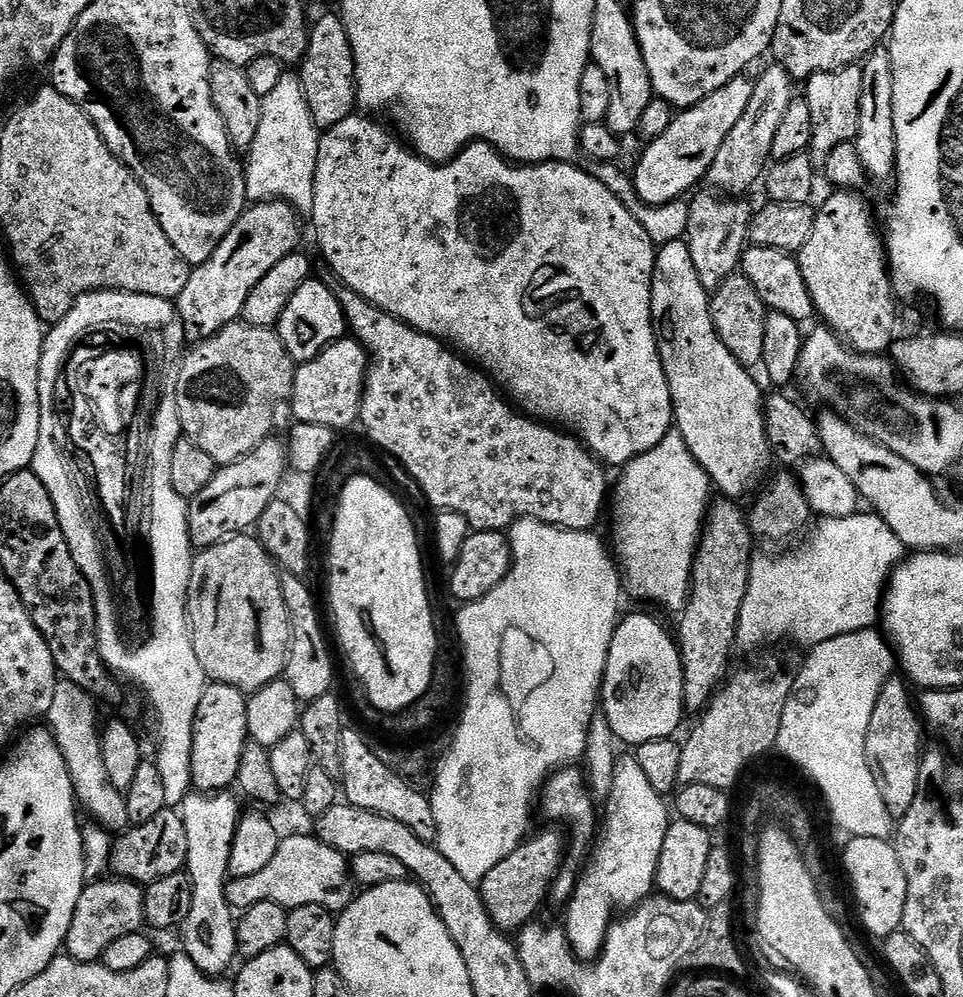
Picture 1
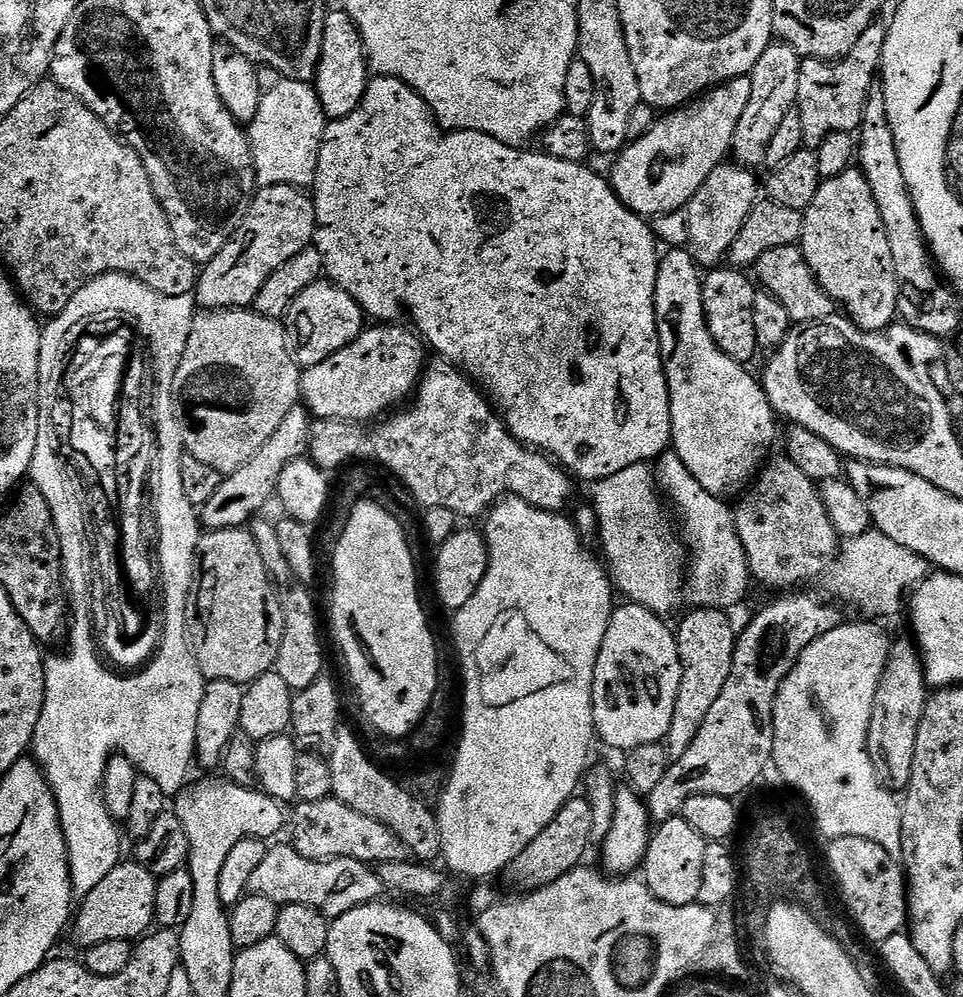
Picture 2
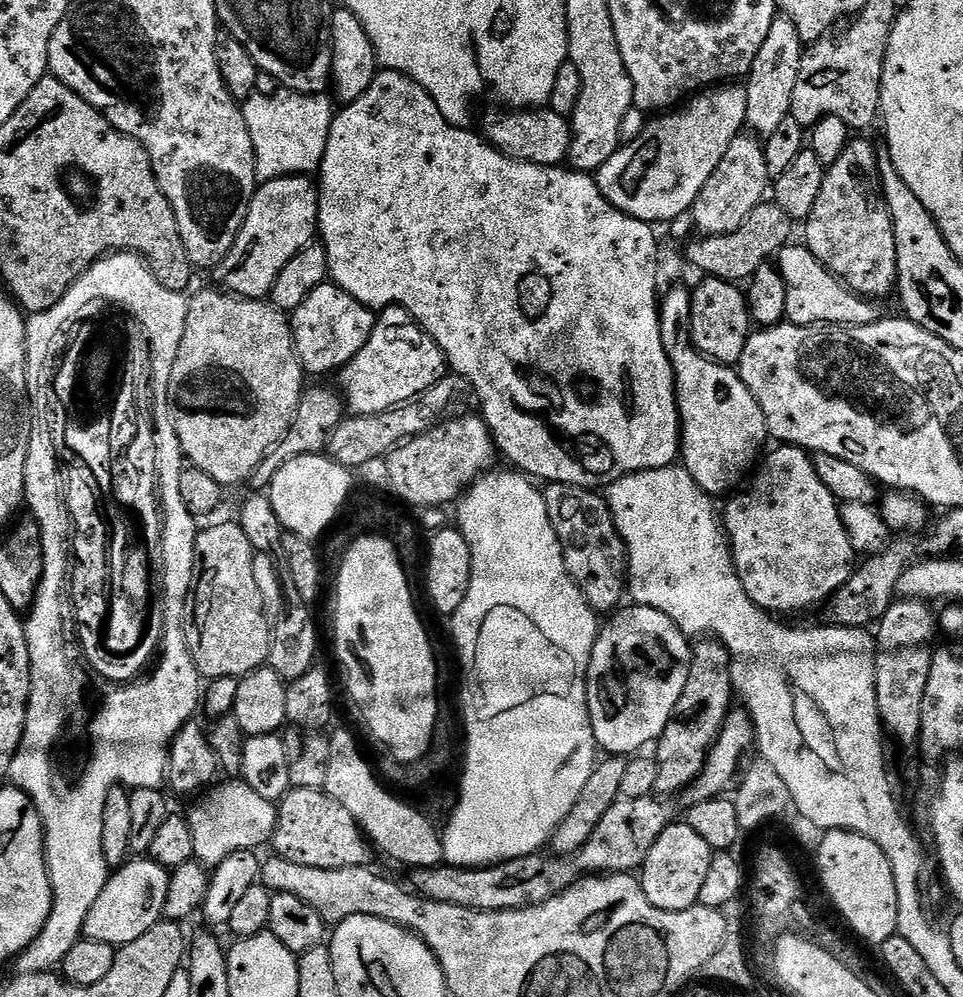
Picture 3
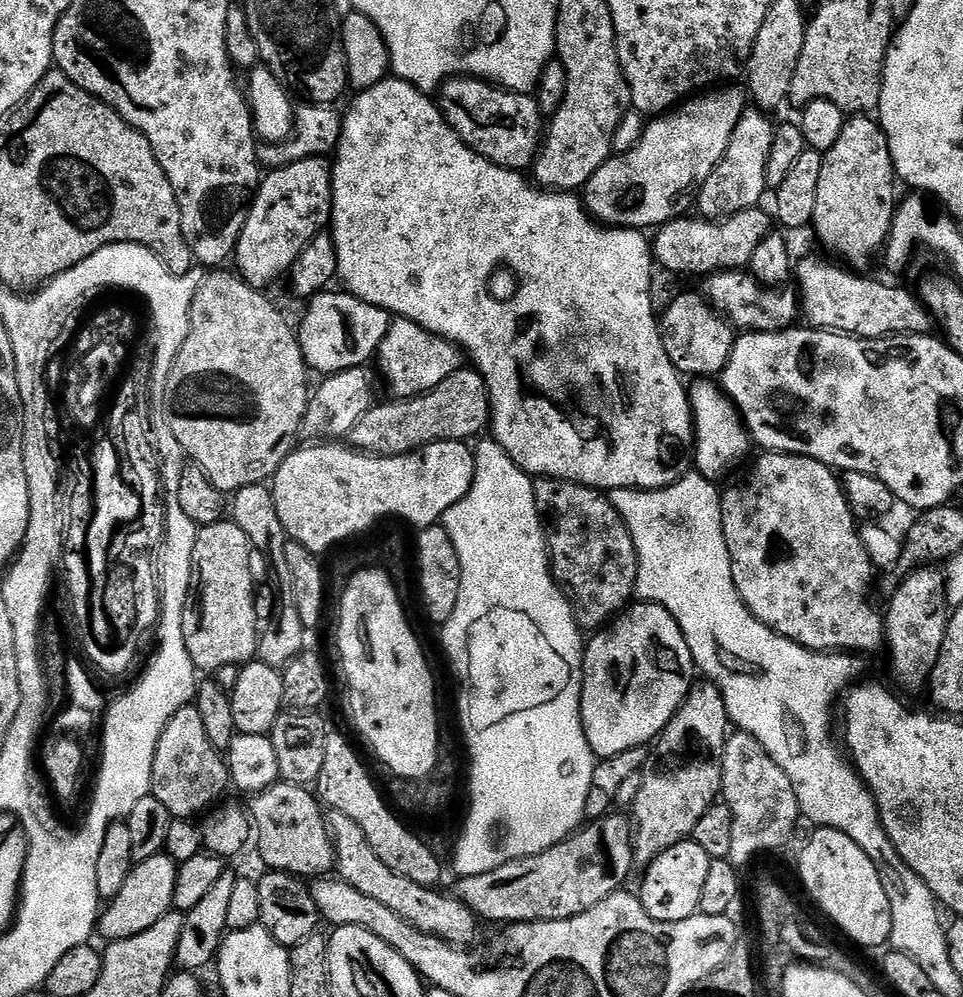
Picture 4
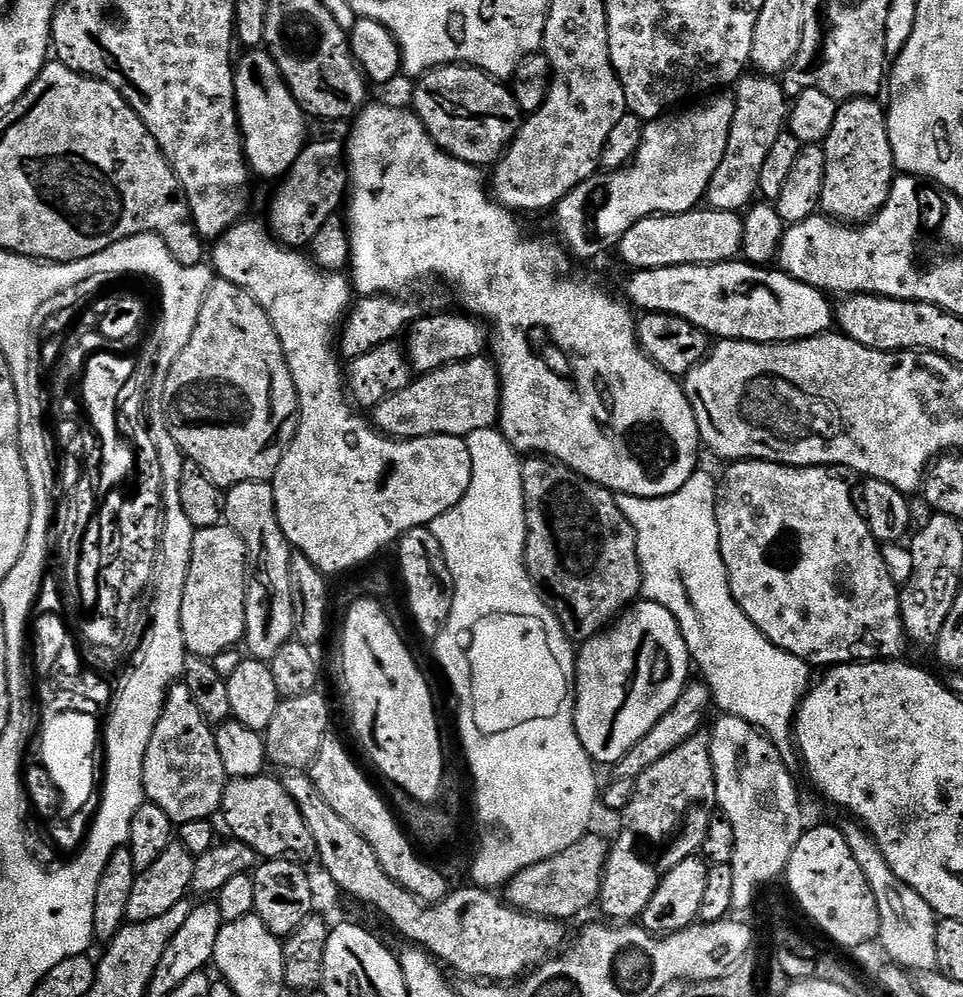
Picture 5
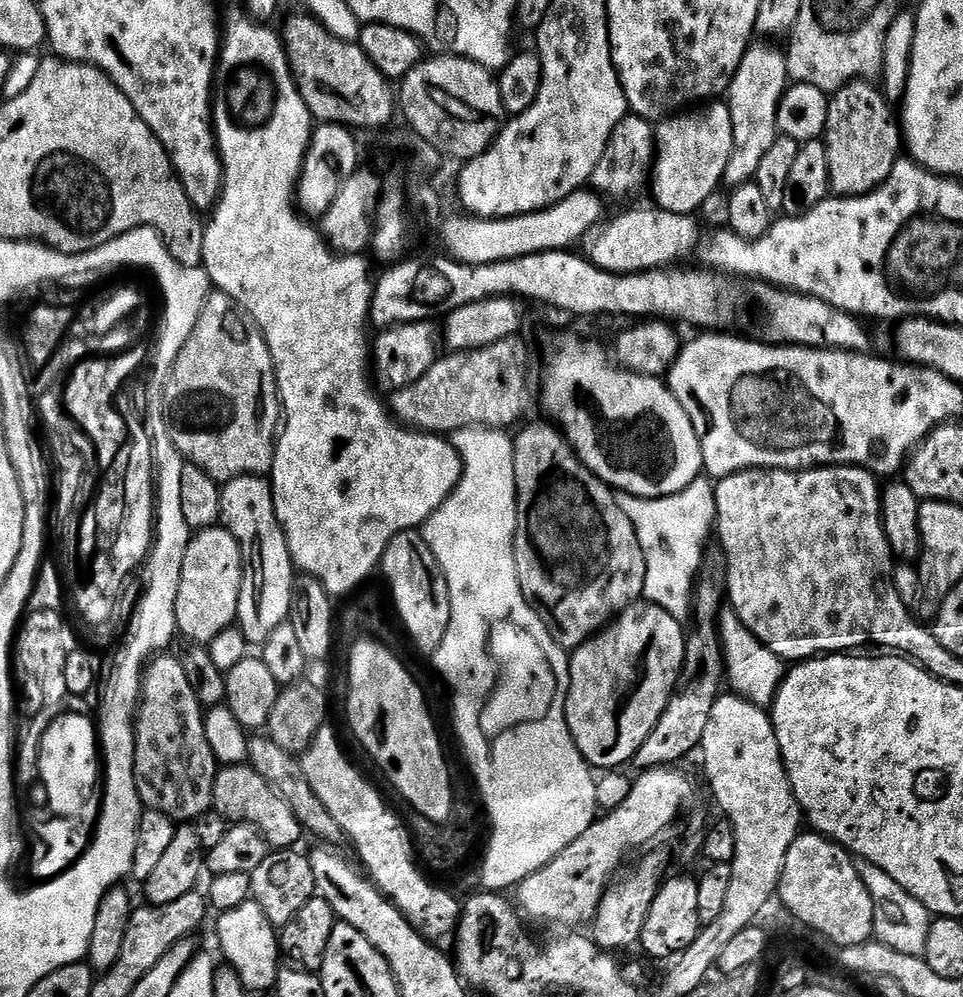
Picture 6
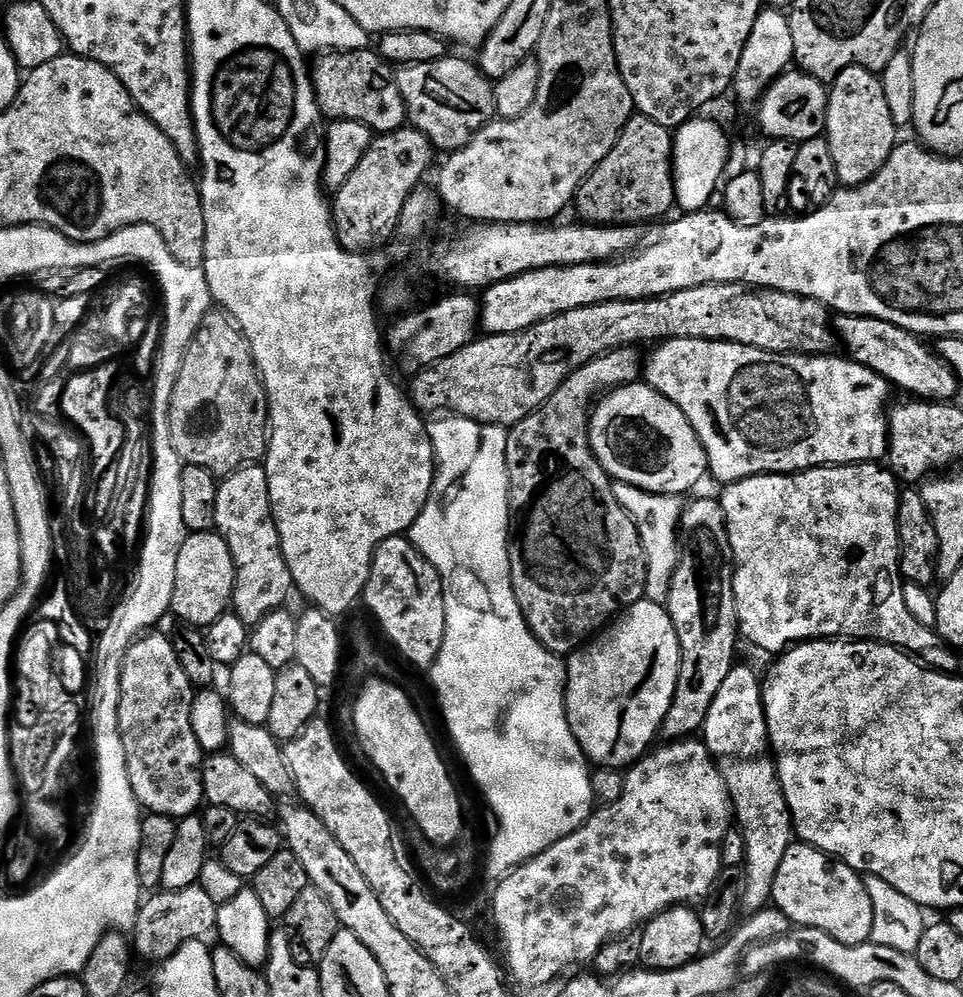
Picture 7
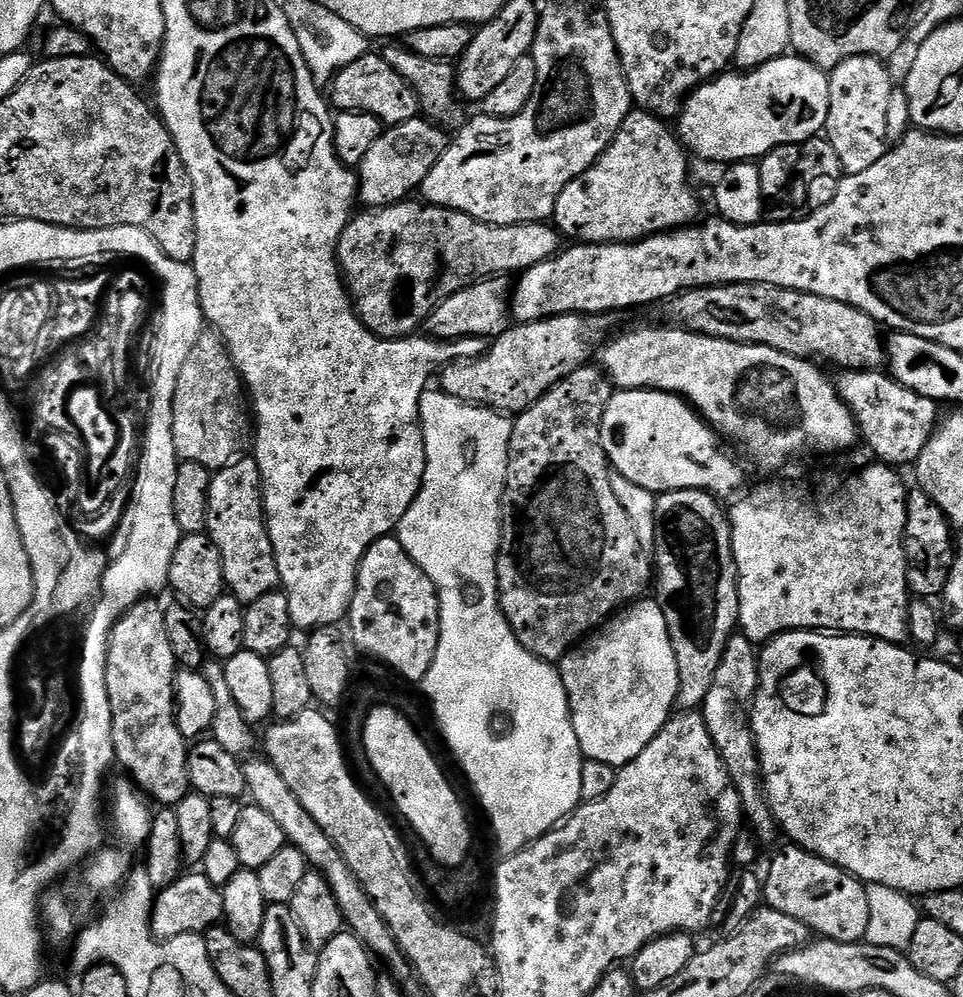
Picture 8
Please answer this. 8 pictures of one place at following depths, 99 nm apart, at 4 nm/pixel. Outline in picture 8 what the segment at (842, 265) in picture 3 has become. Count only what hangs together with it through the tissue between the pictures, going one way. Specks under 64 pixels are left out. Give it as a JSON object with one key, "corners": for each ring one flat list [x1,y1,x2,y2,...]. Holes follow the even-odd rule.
{"corners":[[855,56,846,58,838,67,831,69,828,77,830,86,830,110,824,123,824,132,838,153,845,173,853,176,870,170,886,151,886,113,894,89,892,76,879,56]]}

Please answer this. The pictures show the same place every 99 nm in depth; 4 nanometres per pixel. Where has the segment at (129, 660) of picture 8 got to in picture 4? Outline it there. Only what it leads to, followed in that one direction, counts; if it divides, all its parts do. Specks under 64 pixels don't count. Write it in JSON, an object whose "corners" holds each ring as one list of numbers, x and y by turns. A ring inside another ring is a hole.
{"corners":[[194,706,178,709,166,722,166,730,158,738,158,750,154,750,151,796,158,798,175,819,192,820,207,813,229,788,228,765,221,749,210,742,202,714]]}

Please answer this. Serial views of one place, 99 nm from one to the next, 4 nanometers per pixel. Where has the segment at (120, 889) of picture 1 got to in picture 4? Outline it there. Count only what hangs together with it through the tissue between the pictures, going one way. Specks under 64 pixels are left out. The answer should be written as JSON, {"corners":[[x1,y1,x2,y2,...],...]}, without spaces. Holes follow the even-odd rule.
{"corners":[[166,854,146,858,146,862,136,864,130,878,122,886,122,891,107,901,106,907,98,917,99,935,105,936,105,941,134,938,134,934,142,934,142,930,150,930,158,918,173,911,174,884,176,882,176,861]]}

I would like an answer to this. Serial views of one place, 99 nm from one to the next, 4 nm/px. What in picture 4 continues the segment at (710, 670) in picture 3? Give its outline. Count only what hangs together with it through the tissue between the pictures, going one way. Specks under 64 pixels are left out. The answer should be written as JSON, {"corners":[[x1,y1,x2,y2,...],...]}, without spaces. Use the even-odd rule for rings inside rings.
{"corners":[[711,682,693,683,688,696,655,741,654,751,649,755,642,772,642,790,638,790,638,798,634,798,630,805,630,823,634,829,632,855,637,865,647,866,651,860,658,858,658,854,662,854,662,850,670,850,670,846,689,839,694,826,698,826,698,818,702,818,702,814,706,814,706,810,717,803,724,787,722,754,729,735,730,721,726,702,718,686]]}

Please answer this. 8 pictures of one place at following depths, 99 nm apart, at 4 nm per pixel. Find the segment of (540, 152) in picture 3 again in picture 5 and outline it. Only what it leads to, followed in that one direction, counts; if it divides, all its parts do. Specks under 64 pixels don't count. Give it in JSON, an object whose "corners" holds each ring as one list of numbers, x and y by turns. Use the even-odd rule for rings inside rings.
{"corners":[[444,64,441,68,431,68,415,84,411,111,444,152,467,164,492,166,512,145,522,123,522,113,507,83,488,76,481,68]]}

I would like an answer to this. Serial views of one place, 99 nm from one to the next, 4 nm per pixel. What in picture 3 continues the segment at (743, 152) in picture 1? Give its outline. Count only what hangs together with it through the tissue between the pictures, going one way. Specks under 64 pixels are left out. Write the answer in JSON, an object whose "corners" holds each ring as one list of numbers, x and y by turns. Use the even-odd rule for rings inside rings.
{"corners":[[786,18,775,20,770,26,770,34,766,34,766,42,762,42,762,50,758,50,758,58,754,58,751,72,746,77,748,93,744,123,757,137,767,138,792,114,794,82,798,82,798,70,803,57,804,48,794,22]]}

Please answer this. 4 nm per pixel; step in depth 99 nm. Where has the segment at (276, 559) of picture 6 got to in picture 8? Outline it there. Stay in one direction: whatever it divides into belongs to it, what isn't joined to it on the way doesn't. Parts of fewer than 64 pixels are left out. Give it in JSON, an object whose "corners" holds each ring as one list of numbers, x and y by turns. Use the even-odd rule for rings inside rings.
{"corners":[[237,458,219,469,210,482,208,495,208,526,206,534,214,542,222,558,224,583,231,595,247,606,262,594,281,587,278,562,270,542,268,521,264,519,264,494,260,487,260,471,255,459]]}

